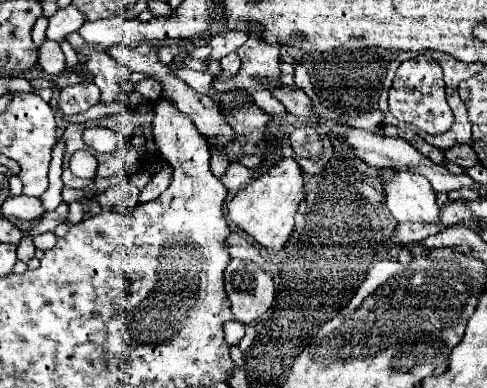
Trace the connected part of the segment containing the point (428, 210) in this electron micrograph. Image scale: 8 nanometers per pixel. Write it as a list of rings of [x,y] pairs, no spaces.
[[[392,169],[392,179],[382,181],[384,199],[394,215],[400,221],[422,221],[438,223],[438,205],[434,199],[432,185],[420,173],[408,173],[402,169]]]

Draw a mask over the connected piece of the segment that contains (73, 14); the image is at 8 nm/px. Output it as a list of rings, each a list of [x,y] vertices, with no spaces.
[[[68,5],[64,9],[58,9],[50,21],[48,21],[48,29],[46,29],[46,37],[60,43],[66,39],[68,33],[74,33],[78,31],[82,25],[84,25],[86,17],[74,7],[74,5]]]

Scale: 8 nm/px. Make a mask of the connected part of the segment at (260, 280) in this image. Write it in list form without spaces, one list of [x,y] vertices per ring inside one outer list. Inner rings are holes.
[[[232,259],[224,273],[226,293],[236,321],[248,325],[274,305],[274,281],[252,261]]]

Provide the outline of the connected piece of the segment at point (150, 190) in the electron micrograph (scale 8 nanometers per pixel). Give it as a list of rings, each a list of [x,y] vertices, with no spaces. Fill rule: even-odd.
[[[162,167],[160,171],[152,173],[150,181],[138,195],[138,203],[148,203],[148,201],[154,201],[156,197],[160,197],[160,193],[164,193],[164,189],[170,185],[170,181],[172,181],[172,167]]]

